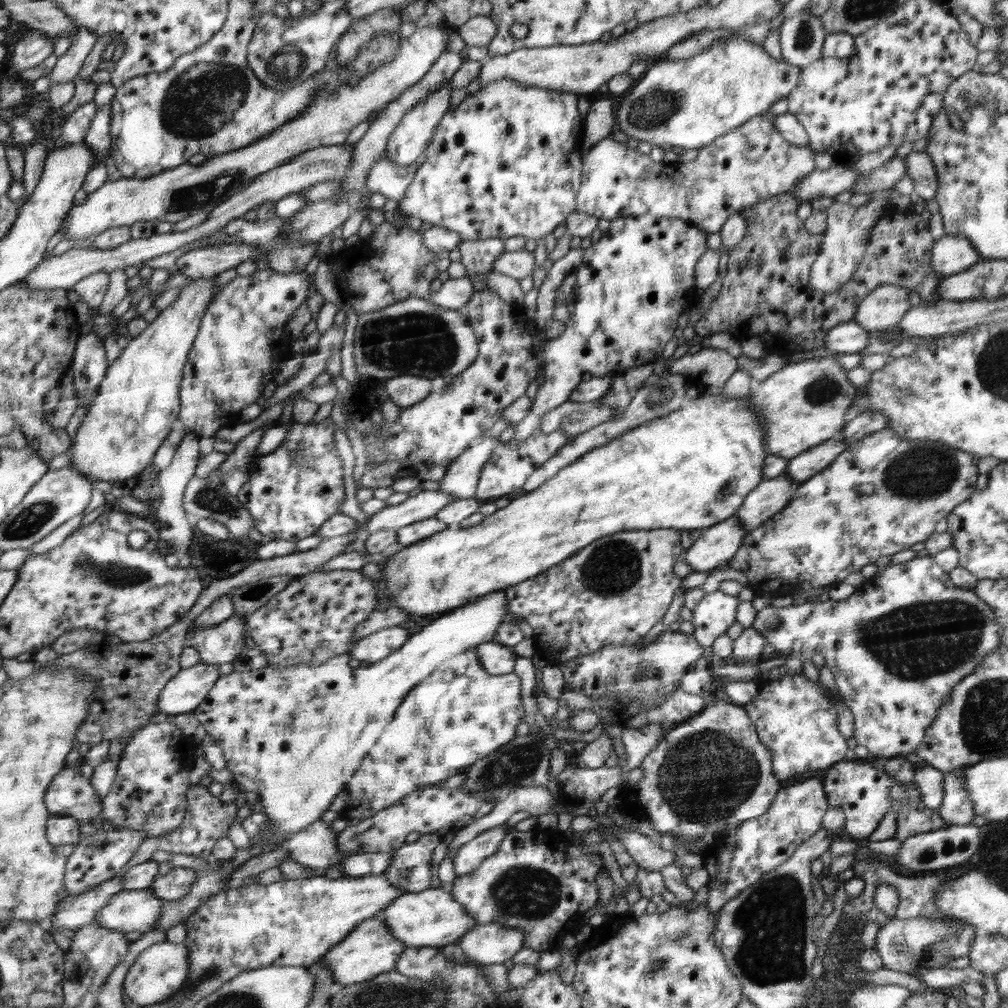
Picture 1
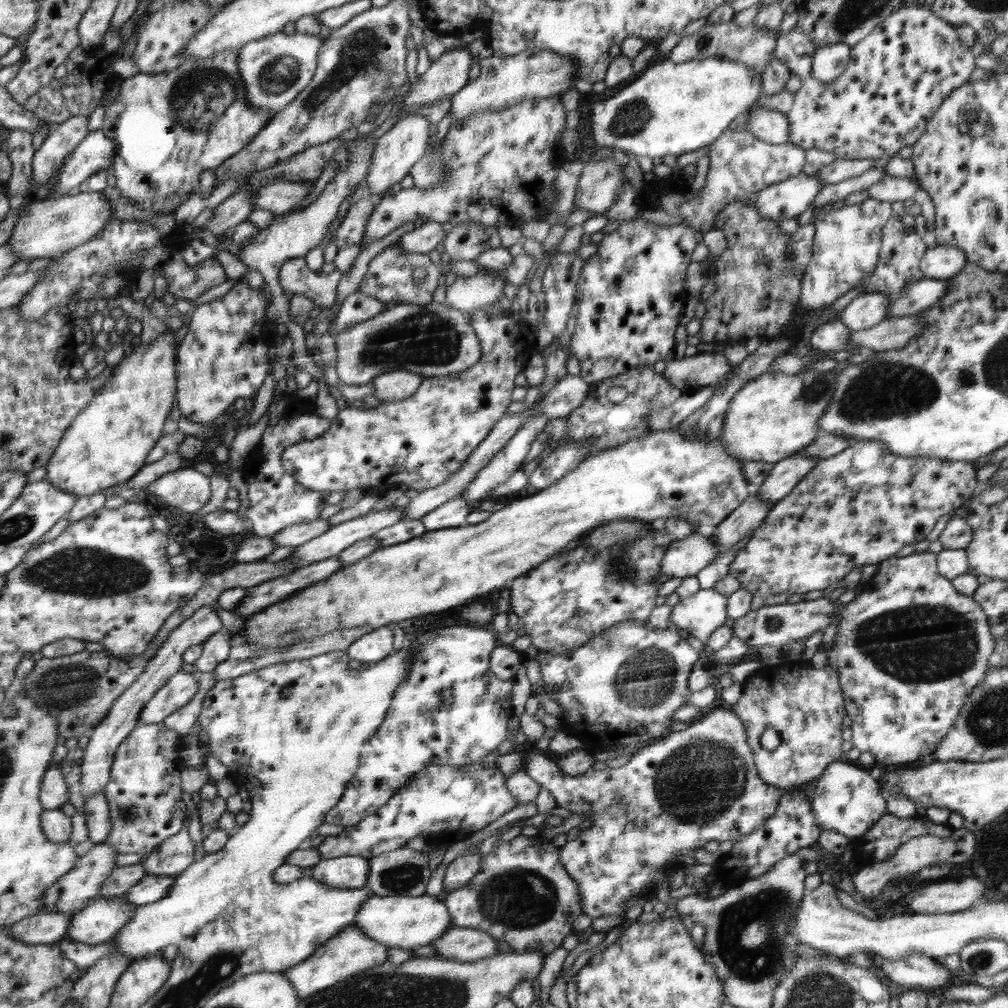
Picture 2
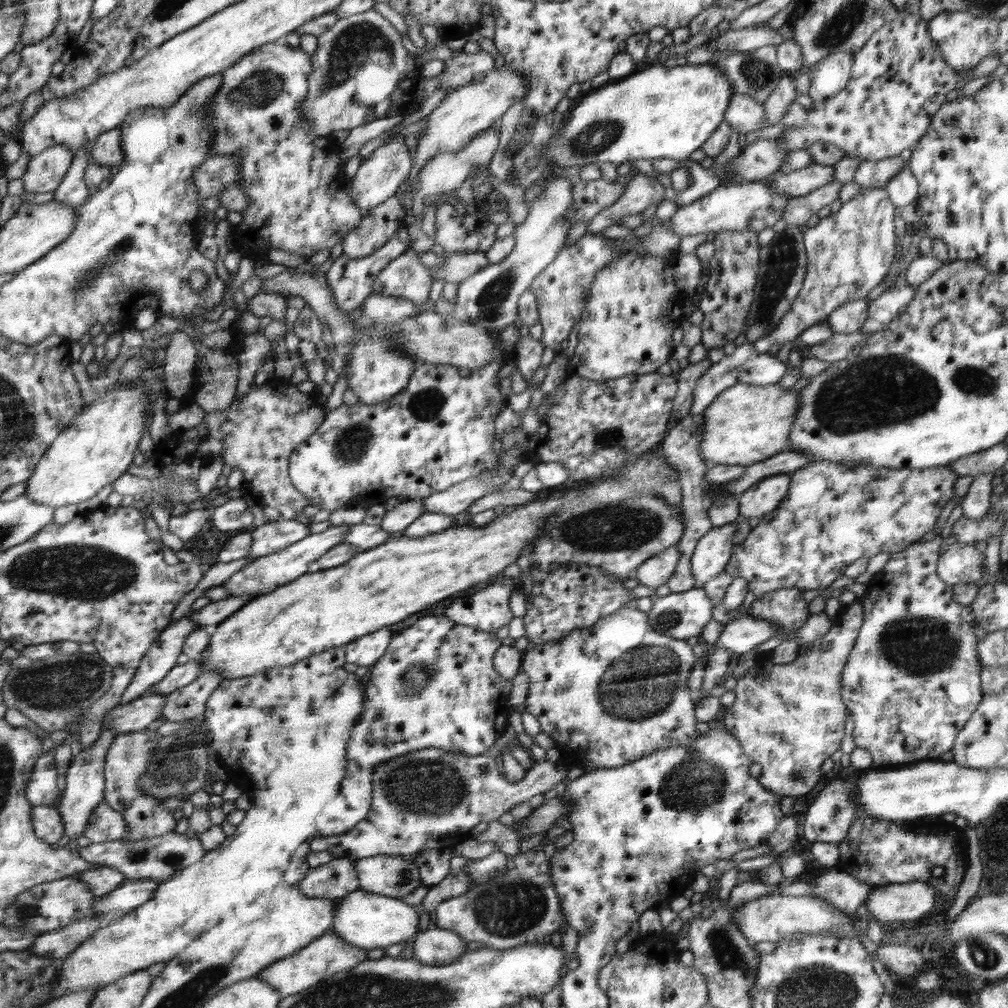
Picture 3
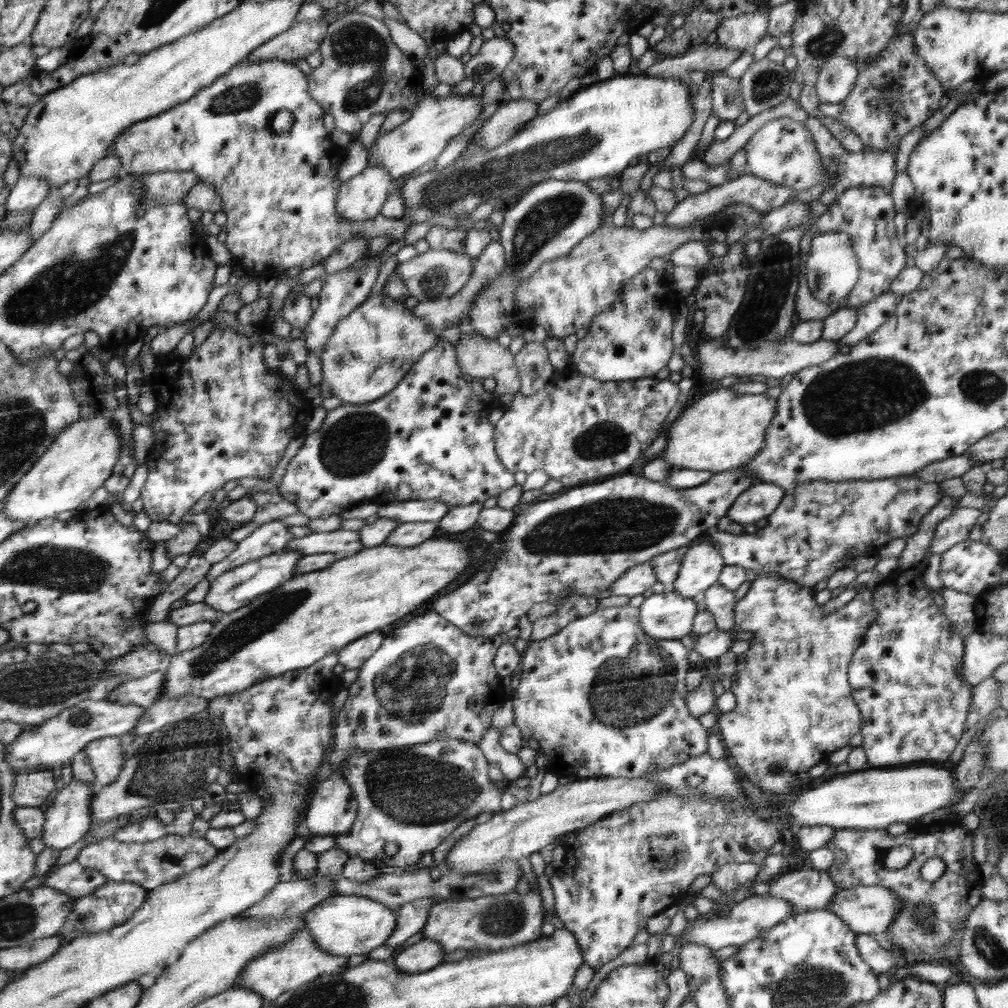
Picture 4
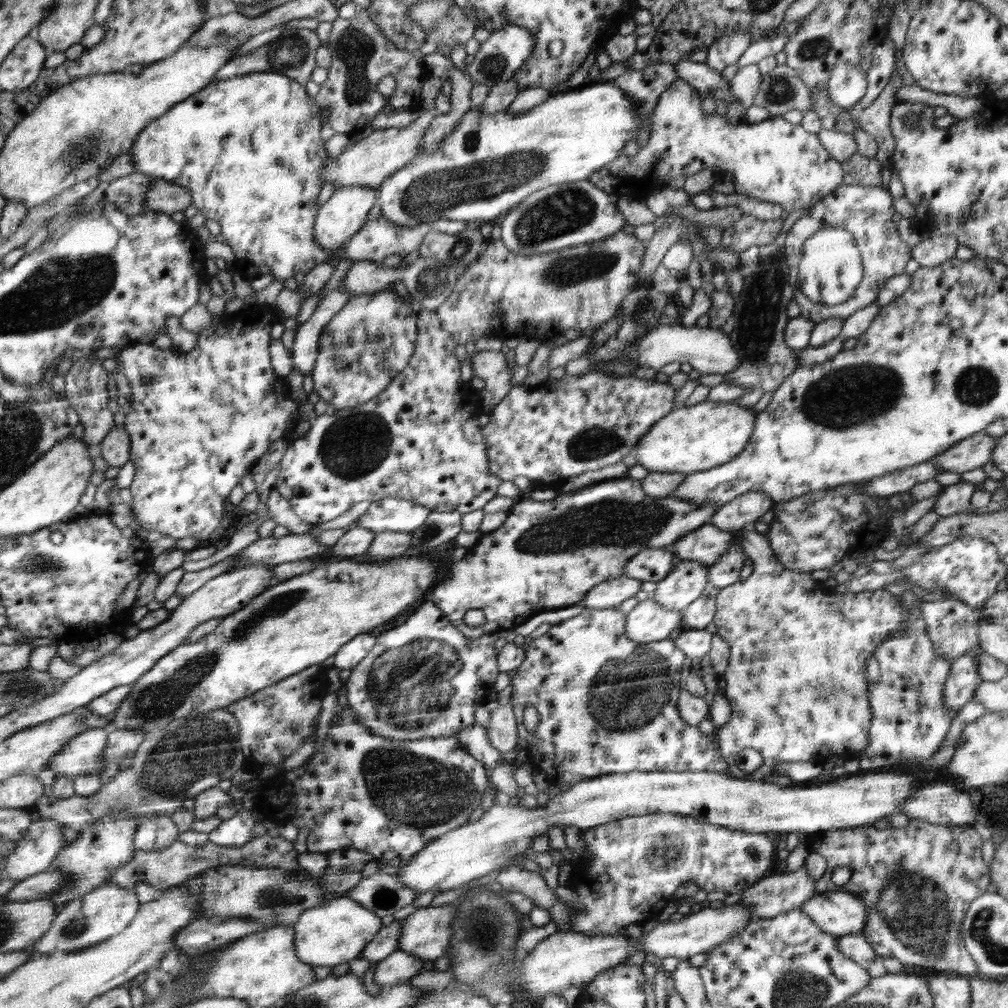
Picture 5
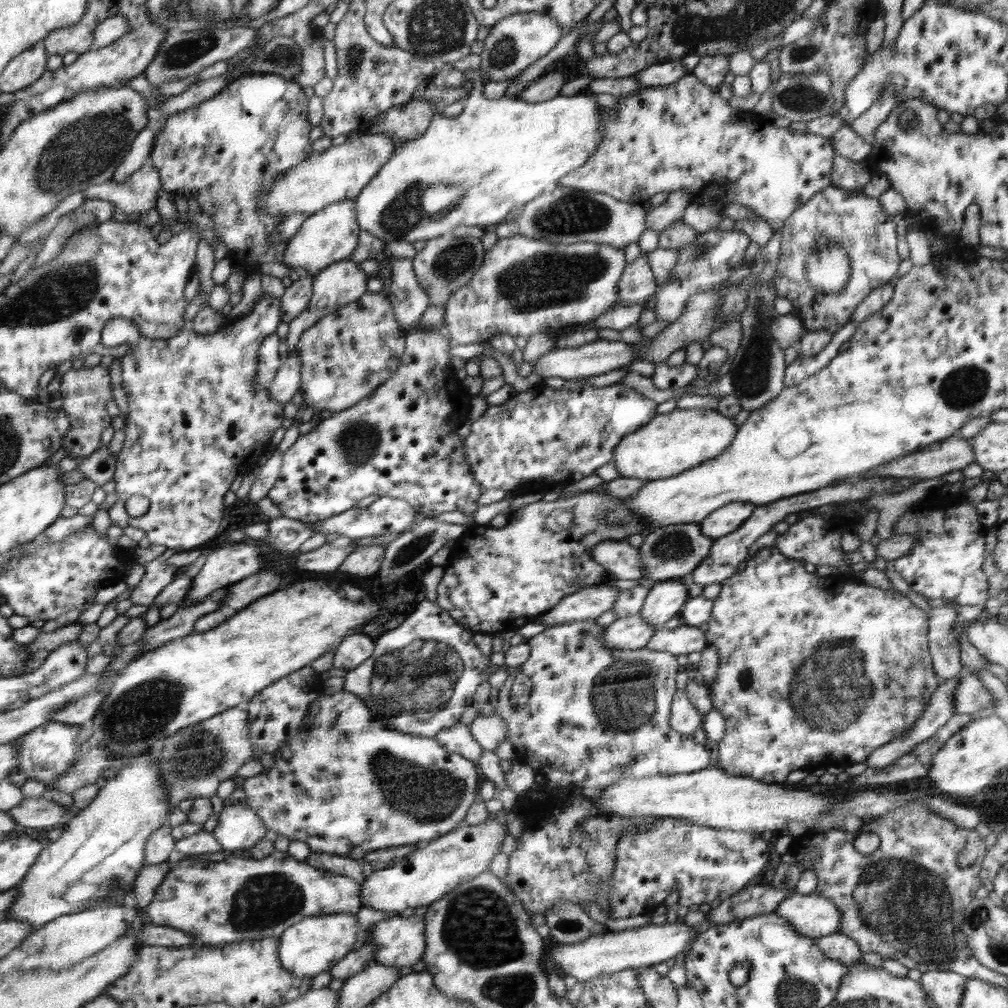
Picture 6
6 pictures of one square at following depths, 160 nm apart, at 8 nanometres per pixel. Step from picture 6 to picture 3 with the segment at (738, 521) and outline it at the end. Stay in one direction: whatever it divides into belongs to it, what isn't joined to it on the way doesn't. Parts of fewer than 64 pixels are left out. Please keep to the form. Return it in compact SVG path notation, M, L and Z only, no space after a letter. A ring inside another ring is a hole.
M781 473L748 488L739 499L739 515L747 519L772 512L787 495L792 474Z

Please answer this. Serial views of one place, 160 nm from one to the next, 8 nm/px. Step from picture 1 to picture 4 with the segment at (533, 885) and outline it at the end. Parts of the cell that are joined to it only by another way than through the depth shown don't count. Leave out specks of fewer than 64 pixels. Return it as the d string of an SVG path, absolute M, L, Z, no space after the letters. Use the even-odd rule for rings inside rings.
M516 890L506 894L482 896L475 899L437 902L427 916L426 924L417 938L430 938L444 947L444 953L460 949L508 949L532 943L542 936L545 909L542 897L530 892L520 895Z

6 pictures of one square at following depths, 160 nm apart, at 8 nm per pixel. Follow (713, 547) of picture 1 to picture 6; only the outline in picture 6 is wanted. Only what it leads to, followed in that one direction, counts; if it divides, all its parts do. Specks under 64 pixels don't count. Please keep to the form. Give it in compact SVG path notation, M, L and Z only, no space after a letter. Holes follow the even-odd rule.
M605 583L583 588L562 598L554 608L542 614L536 622L552 627L576 620L596 619L611 610L616 595L620 592L623 591Z

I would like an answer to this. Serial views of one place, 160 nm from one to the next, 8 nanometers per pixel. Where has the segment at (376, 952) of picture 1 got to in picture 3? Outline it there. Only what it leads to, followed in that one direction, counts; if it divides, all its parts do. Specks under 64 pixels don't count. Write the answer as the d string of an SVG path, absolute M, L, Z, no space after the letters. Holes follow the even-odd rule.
M328 932L319 936L317 940L312 940L312 944L300 952L296 952L295 955L277 960L270 967L263 968L258 973L257 978L261 978L264 982L271 984L280 993L280 996L286 998L306 991L310 987L314 987L316 983L320 983L332 975L350 971L351 968L358 966L366 959L368 959L368 950L356 946L352 947L352 944L346 943L344 938Z

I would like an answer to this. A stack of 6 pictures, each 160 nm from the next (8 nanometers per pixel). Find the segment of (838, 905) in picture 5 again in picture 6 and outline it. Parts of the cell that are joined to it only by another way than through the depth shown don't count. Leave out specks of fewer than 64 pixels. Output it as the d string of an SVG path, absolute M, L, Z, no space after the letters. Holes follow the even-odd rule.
M794 893L778 904L775 913L789 921L800 934L816 939L836 933L843 917L832 900L815 893Z

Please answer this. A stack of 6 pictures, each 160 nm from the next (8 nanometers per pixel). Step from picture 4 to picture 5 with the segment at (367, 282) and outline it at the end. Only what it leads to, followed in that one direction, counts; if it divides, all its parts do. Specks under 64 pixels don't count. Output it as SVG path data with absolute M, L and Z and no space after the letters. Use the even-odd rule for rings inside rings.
M341 286L326 293L310 318L297 328L291 350L294 371L300 371L303 377L313 372L324 331L352 296Z

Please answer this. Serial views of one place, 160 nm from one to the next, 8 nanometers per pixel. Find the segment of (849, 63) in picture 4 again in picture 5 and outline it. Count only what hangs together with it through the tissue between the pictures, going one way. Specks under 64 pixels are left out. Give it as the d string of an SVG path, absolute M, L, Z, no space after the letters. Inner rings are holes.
M838 61L832 68L828 81L828 94L836 106L851 108L867 93L867 71L846 62Z

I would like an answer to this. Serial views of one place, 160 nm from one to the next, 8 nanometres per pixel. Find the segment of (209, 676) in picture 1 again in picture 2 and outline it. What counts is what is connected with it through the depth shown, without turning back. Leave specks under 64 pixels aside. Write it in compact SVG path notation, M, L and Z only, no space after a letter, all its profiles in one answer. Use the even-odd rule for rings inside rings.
M178 671L146 704L139 716L139 724L158 724L178 710L197 693L199 676Z

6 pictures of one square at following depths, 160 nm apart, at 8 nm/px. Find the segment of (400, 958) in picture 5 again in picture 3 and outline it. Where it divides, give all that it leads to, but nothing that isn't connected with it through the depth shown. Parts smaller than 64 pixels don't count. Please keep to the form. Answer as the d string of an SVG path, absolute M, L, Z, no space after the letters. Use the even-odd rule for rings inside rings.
M429 927L414 937L414 959L422 964L445 965L458 961L467 953L468 941L450 929Z

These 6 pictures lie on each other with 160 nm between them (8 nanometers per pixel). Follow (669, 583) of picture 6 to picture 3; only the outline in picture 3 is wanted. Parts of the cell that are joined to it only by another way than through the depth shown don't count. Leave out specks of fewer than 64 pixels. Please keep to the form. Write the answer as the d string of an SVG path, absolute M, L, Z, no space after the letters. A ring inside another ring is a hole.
M735 520L722 527L712 527L698 541L690 561L696 588L702 589L709 580L725 570L734 547L732 536L736 526Z

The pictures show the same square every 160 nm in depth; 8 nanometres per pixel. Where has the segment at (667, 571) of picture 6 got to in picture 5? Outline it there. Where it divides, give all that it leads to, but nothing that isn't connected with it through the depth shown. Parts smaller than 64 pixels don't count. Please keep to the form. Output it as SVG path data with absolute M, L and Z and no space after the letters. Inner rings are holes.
M708 522L665 549L672 554L675 564L685 560L699 560L702 564L711 565L728 550L733 538L733 533L720 530Z

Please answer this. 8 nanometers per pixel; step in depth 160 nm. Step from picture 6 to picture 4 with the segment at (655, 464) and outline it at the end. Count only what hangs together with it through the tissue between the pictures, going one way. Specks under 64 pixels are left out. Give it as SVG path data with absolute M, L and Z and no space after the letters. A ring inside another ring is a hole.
M730 388L716 389L692 398L667 430L667 442L659 457L674 469L720 473L742 467L764 446L764 437L778 400L764 394L740 394Z

